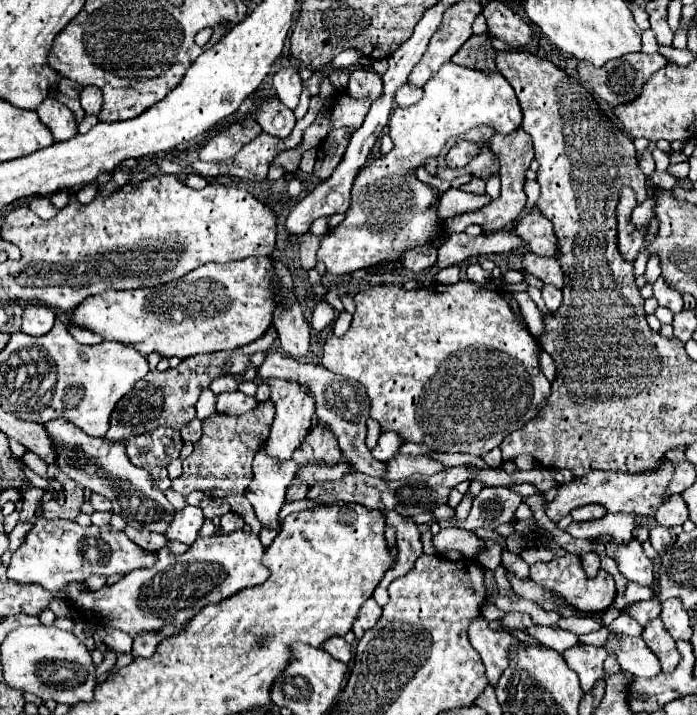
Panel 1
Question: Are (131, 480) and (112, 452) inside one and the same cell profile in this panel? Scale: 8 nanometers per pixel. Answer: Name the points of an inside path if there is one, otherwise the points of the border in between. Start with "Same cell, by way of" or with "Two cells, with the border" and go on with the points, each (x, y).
Same cell, by way of (124, 467)

